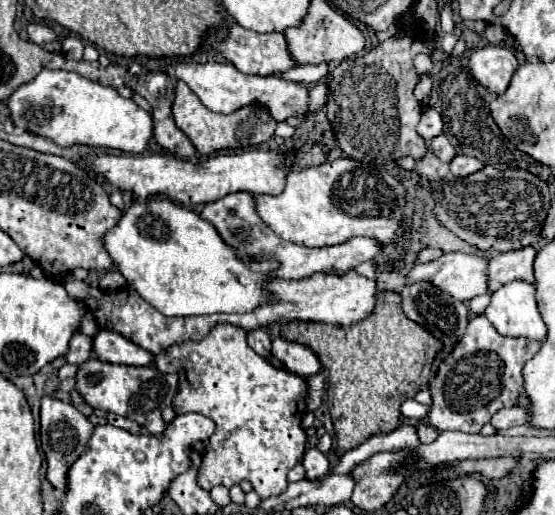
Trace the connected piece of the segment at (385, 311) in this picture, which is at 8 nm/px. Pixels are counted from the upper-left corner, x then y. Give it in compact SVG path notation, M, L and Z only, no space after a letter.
M382 290L376 296L376 308L370 318L362 320L356 326L332 326L318 322L286 322L282 326L282 338L298 342L316 352L322 368L328 372L328 394L330 394L330 416L336 430L338 452L348 452L372 434L386 434L400 426L400 404L408 398L414 398L416 392L428 384L432 362L442 350L442 342L436 340L428 330L412 324L400 308L400 296L396 292Z

